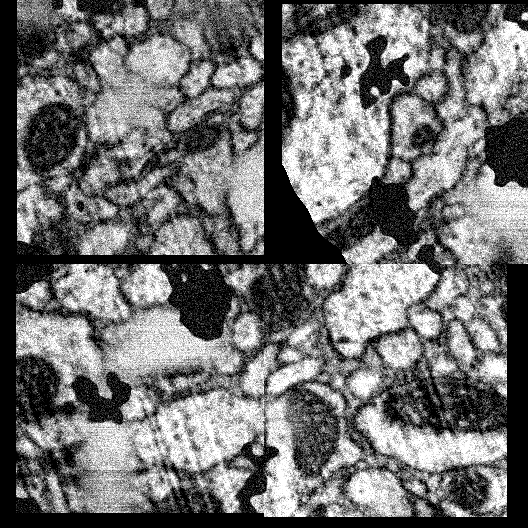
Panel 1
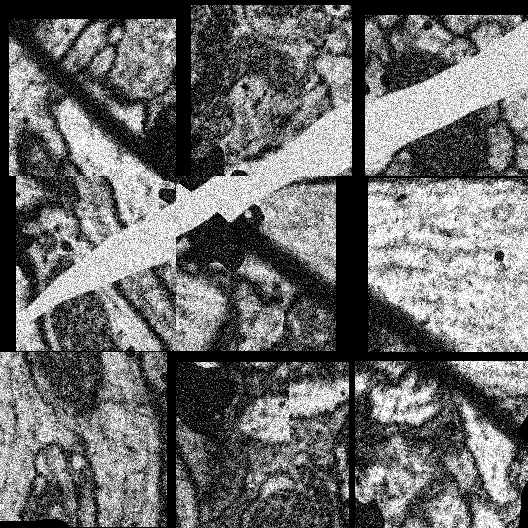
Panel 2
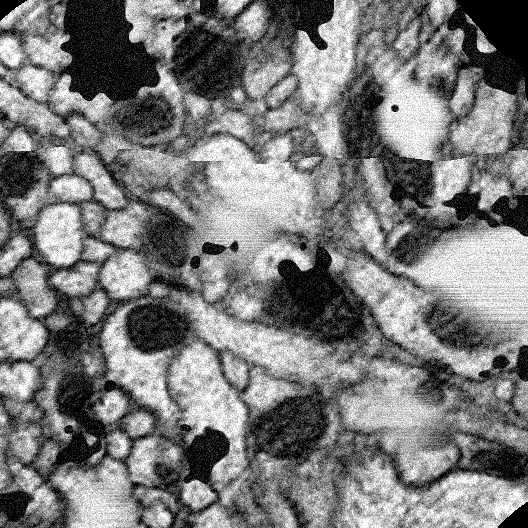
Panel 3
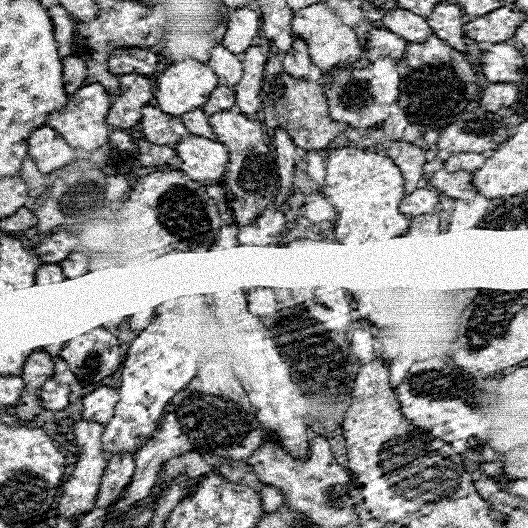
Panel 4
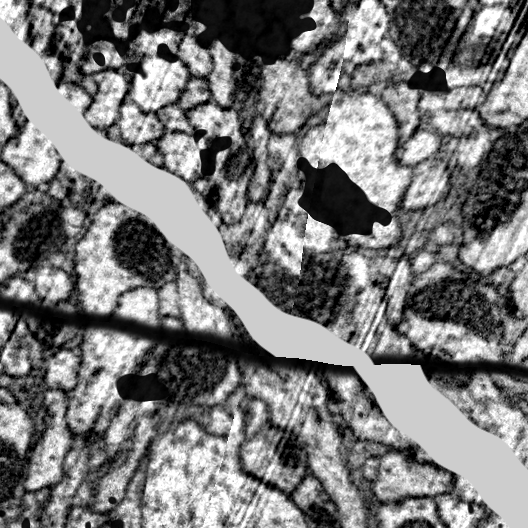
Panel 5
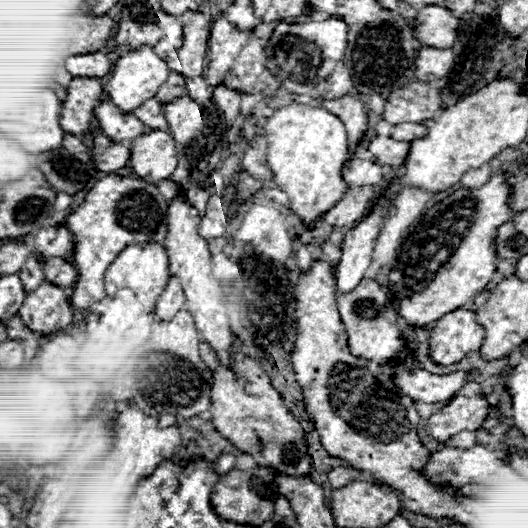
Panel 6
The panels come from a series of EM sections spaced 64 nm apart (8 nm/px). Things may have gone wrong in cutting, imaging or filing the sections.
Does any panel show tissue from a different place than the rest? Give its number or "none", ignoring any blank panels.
2

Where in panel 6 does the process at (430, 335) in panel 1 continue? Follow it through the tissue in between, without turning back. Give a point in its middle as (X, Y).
(357, 173)

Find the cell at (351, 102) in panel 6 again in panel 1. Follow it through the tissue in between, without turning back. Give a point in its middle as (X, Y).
(454, 284)

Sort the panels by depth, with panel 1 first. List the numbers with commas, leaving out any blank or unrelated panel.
1, 5, 4, 3, 6

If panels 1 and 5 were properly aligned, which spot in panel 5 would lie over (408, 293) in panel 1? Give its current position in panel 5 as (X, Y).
(384, 155)

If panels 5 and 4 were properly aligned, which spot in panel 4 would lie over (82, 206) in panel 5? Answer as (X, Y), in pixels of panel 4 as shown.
(130, 170)

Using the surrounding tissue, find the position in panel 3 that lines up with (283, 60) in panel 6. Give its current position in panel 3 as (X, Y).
(140, 129)

